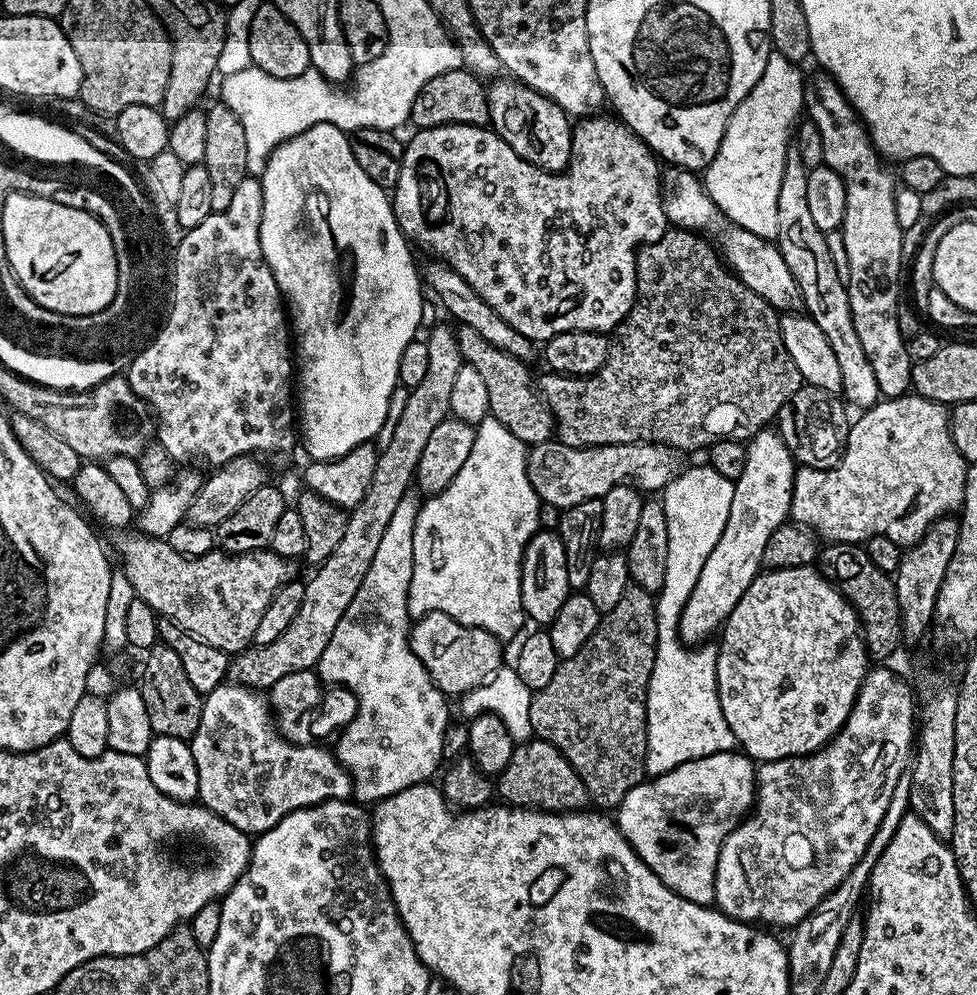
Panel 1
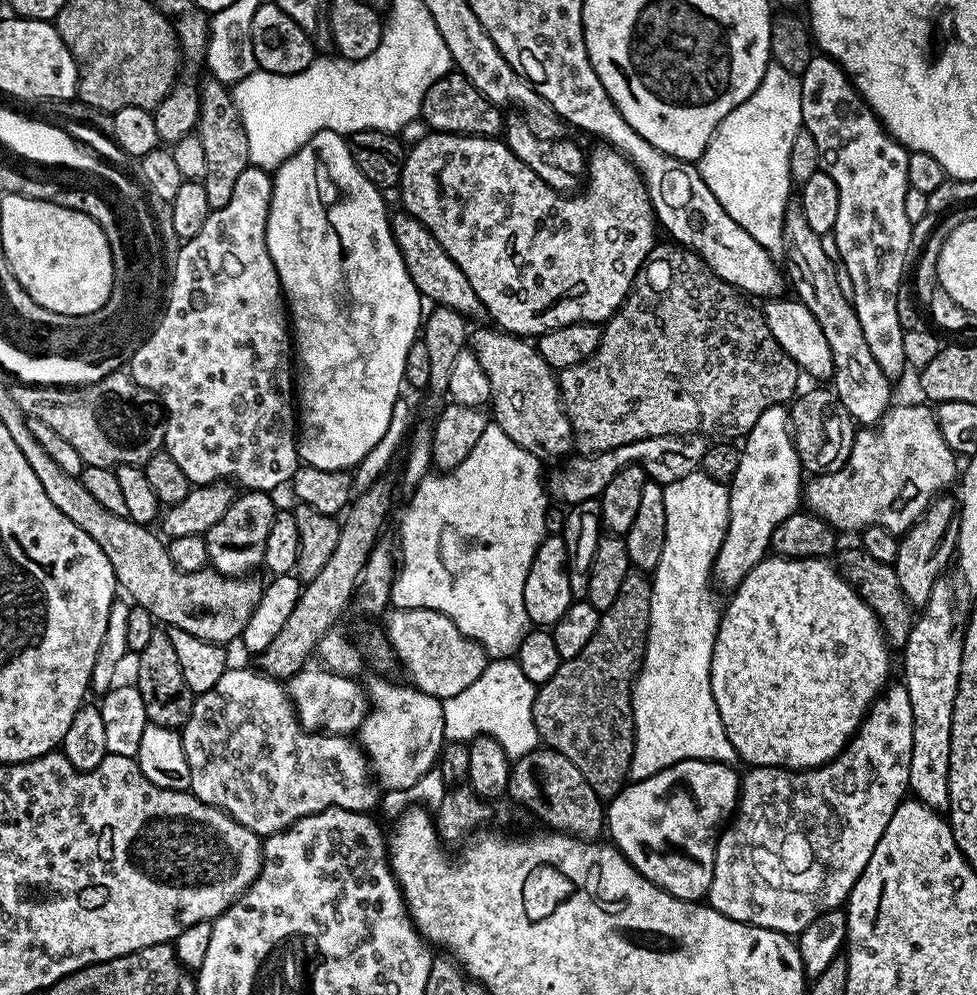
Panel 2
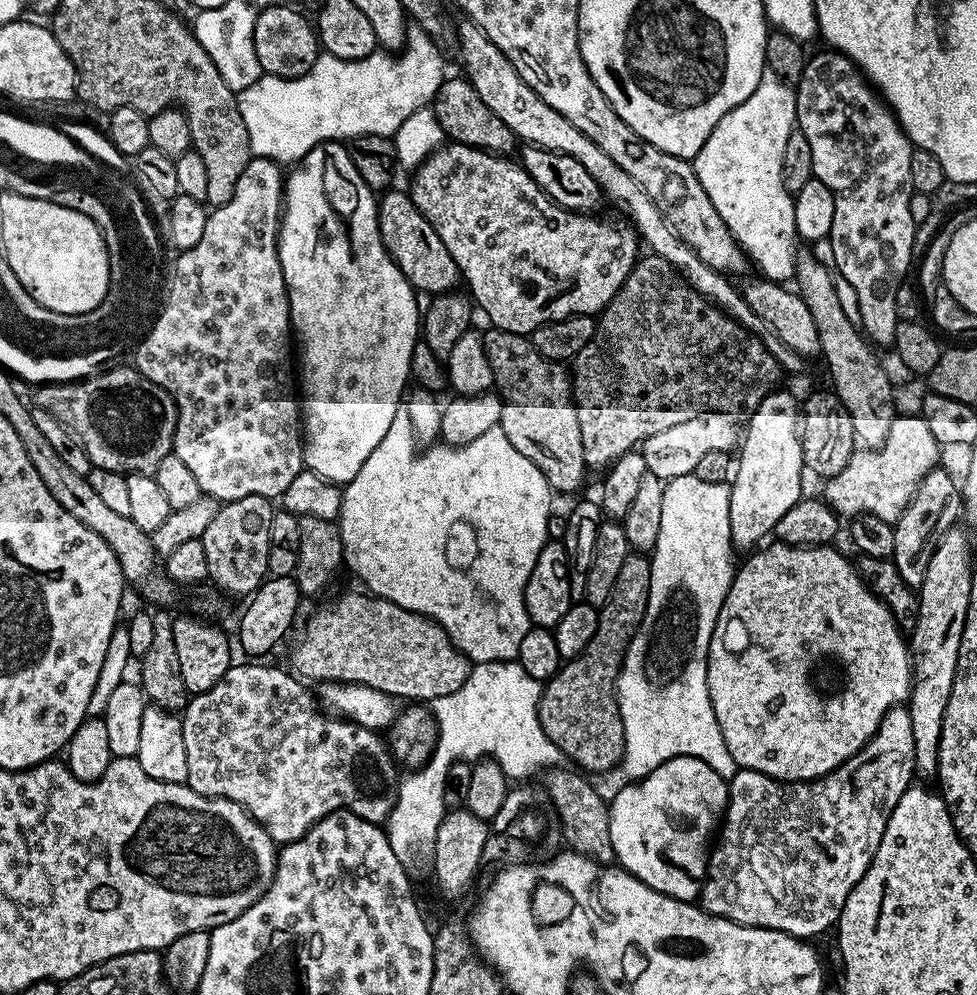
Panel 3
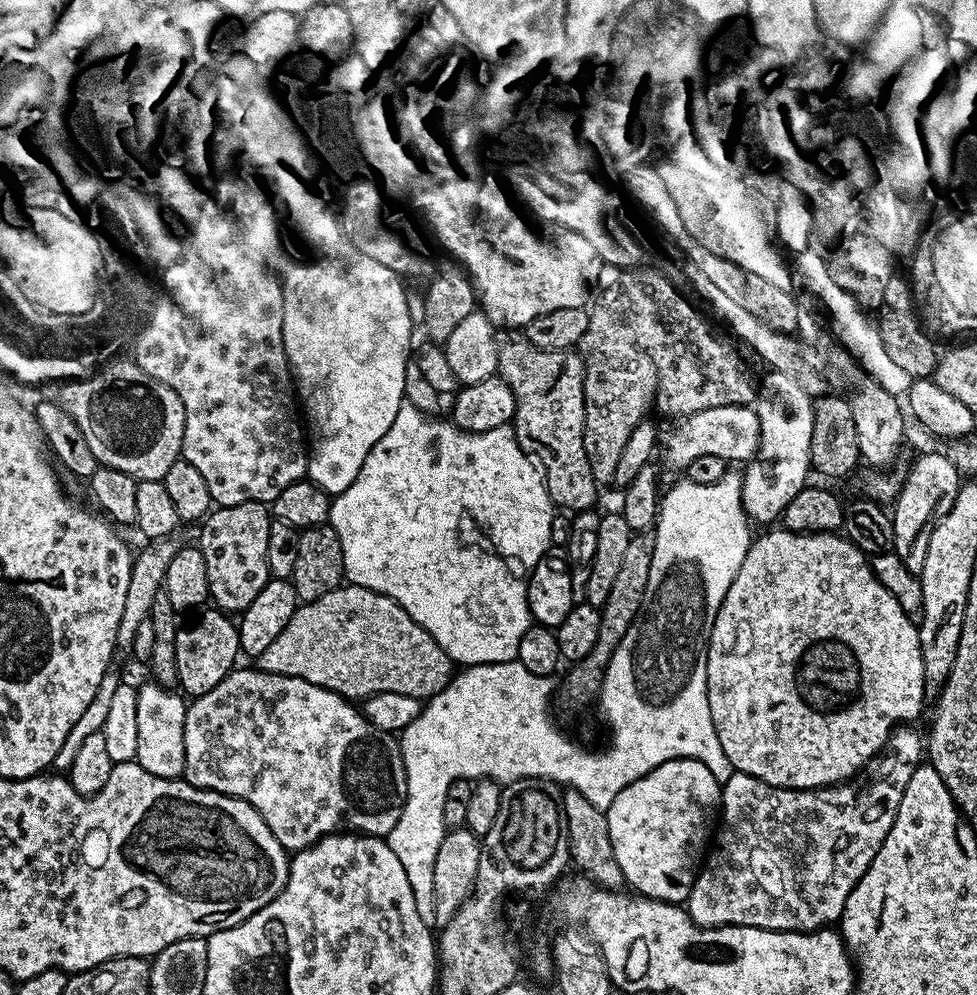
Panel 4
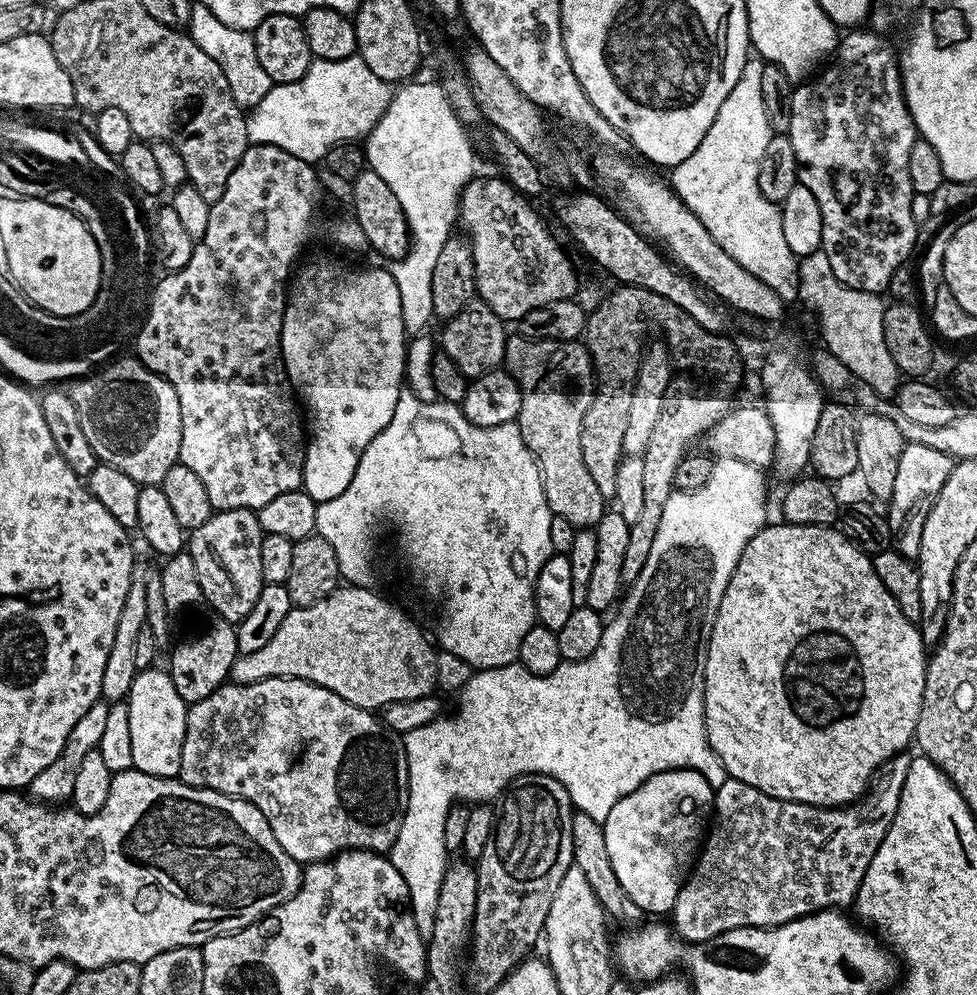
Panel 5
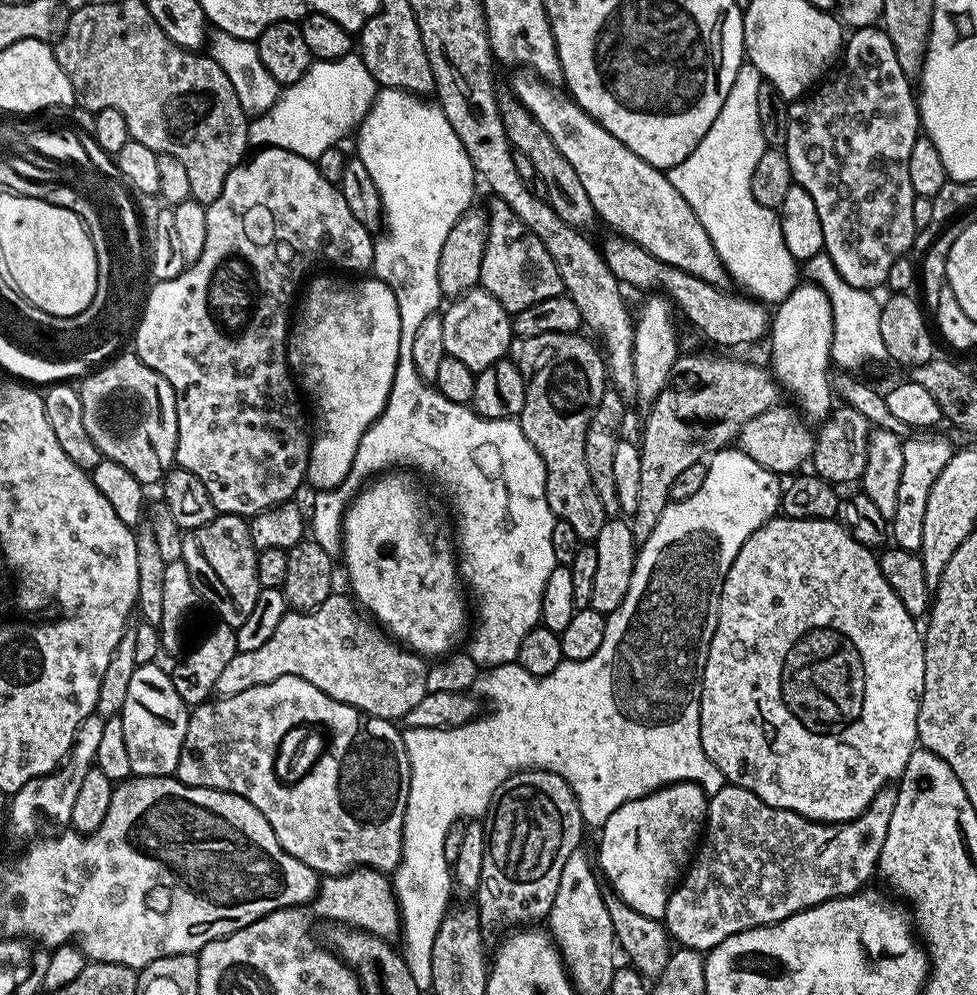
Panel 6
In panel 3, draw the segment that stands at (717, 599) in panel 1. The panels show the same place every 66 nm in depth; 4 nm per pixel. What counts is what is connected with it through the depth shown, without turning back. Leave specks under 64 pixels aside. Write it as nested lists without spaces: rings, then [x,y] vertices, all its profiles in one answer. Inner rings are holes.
[[[783,390],[771,392],[747,420],[738,449],[736,476],[730,485],[730,534],[736,550],[755,549],[759,540],[775,529],[778,518],[801,500],[800,479],[806,476],[798,431],[798,400]]]

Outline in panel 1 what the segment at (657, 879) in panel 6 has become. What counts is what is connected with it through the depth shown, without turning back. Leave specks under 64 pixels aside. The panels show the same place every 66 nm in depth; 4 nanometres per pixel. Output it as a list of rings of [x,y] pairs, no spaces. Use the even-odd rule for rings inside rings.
[[[740,750],[715,752],[709,756],[691,760],[674,770],[670,770],[666,774],[653,776],[645,779],[644,783],[634,786],[634,790],[630,790],[630,794],[626,794],[626,798],[622,798],[619,808],[615,809],[614,819],[616,825],[620,827],[620,833],[627,838],[632,849],[636,851],[636,856],[642,858],[642,862],[646,862],[646,866],[650,866],[650,870],[654,870],[654,874],[658,874],[658,878],[665,886],[670,890],[674,890],[679,896],[686,898],[690,902],[705,906],[711,905],[716,898],[716,867],[718,866],[718,854],[722,850],[724,840],[745,820],[755,805],[756,770],[757,765],[754,763],[752,757]]]

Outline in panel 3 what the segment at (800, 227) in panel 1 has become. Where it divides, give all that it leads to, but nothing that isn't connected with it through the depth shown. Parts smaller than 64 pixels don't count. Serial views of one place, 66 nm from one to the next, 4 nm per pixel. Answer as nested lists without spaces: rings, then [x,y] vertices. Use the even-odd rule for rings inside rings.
[[[797,251],[795,280],[800,297],[806,302],[810,314],[814,314],[814,326],[818,326],[820,335],[819,355],[824,356],[828,363],[828,372],[832,375],[831,387],[836,397],[842,402],[842,406],[846,406],[854,422],[857,445],[861,449],[880,448],[886,442],[886,434],[890,434],[890,426],[898,415],[898,409],[892,405],[894,385],[886,374],[881,357],[872,353],[873,345],[857,323],[846,318],[842,302],[838,302],[836,280],[829,265],[823,264],[811,251]]]

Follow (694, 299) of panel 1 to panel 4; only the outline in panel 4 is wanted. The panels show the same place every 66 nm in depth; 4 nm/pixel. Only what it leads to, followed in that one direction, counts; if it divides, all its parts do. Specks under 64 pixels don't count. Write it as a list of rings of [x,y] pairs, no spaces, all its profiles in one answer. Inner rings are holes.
[[[641,266],[633,270],[621,271],[617,276],[620,277],[597,298],[596,305],[594,305],[595,300],[591,305],[584,343],[578,348],[580,355],[584,358],[584,449],[586,450],[586,458],[590,462],[590,474],[594,474],[596,483],[600,486],[612,484],[614,470],[618,466],[618,457],[622,455],[622,446],[626,446],[626,438],[630,438],[632,431],[647,417],[644,415],[647,414],[648,407],[651,406],[652,399],[655,398],[659,388],[664,391],[665,410],[670,415],[676,416],[675,418],[692,416],[696,412],[710,410],[718,406],[738,406],[739,404],[748,406],[755,401],[758,391],[758,375],[756,376],[756,368],[752,365],[754,356],[752,349],[743,347],[735,336],[717,327],[707,315],[704,317],[662,273],[651,272],[648,266]]]

